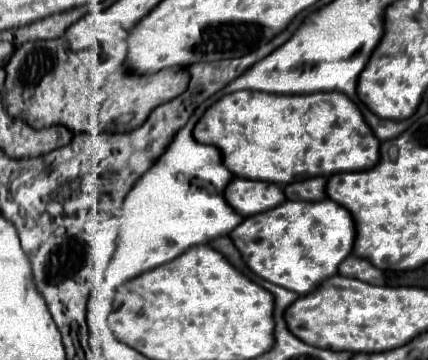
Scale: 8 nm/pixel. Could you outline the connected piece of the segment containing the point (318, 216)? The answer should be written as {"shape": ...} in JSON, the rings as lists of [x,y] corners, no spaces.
{"shape":[[[328,198],[320,202],[286,200],[260,216],[244,218],[230,238],[254,274],[304,296],[338,274],[338,266],[352,254],[356,224],[346,208]]]}

